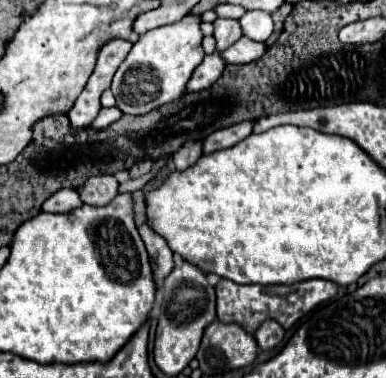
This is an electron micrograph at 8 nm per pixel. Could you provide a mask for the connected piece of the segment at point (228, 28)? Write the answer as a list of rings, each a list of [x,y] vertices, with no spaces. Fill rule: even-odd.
[[[217,19],[215,23],[215,39],[217,39],[217,51],[223,51],[227,47],[231,47],[237,39],[243,37],[241,25],[237,21],[231,19]]]

